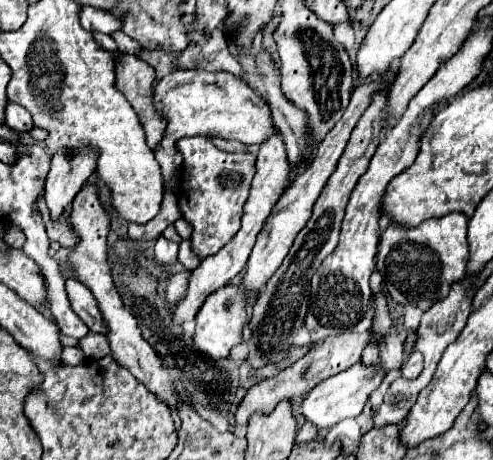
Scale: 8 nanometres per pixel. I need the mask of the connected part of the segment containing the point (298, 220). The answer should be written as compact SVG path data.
M379 80L371 82L371 84L363 84L359 86L357 90L353 90L353 96L351 96L351 102L343 114L343 118L335 124L335 128L331 128L331 132L323 138L323 142L319 144L317 148L317 154L311 162L311 166L307 166L303 172L299 172L299 178L295 178L295 182L291 182L291 186L283 192L283 196L279 198L279 202L273 206L273 212L271 216L267 218L263 230L259 232L257 236L257 242L253 246L253 252L251 252L251 258L247 262L247 274L243 278L243 286L247 290L259 290L269 278L271 274L275 274L275 270L281 266L283 258L287 256L289 248L293 246L293 240L295 240L295 234L299 234L299 228L303 228L307 224L307 220L311 218L311 210L313 210L313 204L315 200L319 198L327 178L331 172L335 172L335 166L337 166L337 160L339 156L343 154L345 150L345 144L347 144L347 138L351 136L351 130L355 128L355 122L359 120L359 116L363 114L363 110L367 110L367 106L371 104L371 96L373 92L379 90Z

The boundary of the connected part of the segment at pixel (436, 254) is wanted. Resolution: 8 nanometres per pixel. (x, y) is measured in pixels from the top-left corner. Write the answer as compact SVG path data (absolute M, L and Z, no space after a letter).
M451 212L443 218L425 220L417 228L403 228L397 222L391 222L387 230L381 234L379 250L377 250L377 270L383 274L383 286L389 290L389 296L399 304L415 304L423 312L437 302L437 298L445 298L449 286L453 282L463 280L465 266L469 258L469 244L467 244L467 216L461 212Z

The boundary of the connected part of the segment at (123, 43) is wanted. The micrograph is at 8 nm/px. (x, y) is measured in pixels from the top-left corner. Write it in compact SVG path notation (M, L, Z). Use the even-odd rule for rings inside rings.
M115 32L113 38L115 38L115 42L117 42L117 48L119 48L123 54L135 54L135 56L139 56L139 54L143 52L143 48L139 48L139 44L137 44L133 38L129 38L127 34L123 34L123 32Z

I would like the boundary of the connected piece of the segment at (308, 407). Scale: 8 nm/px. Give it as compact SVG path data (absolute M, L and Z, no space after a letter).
M357 362L355 366L319 382L309 394L307 398L303 400L301 404L301 412L303 416L313 422L317 428L331 428L335 426L337 422L345 420L345 418L351 418L351 416L359 416L365 402L369 400L371 392L377 390L381 386L385 378L385 370L383 366L377 362L377 364L363 364L363 362Z

